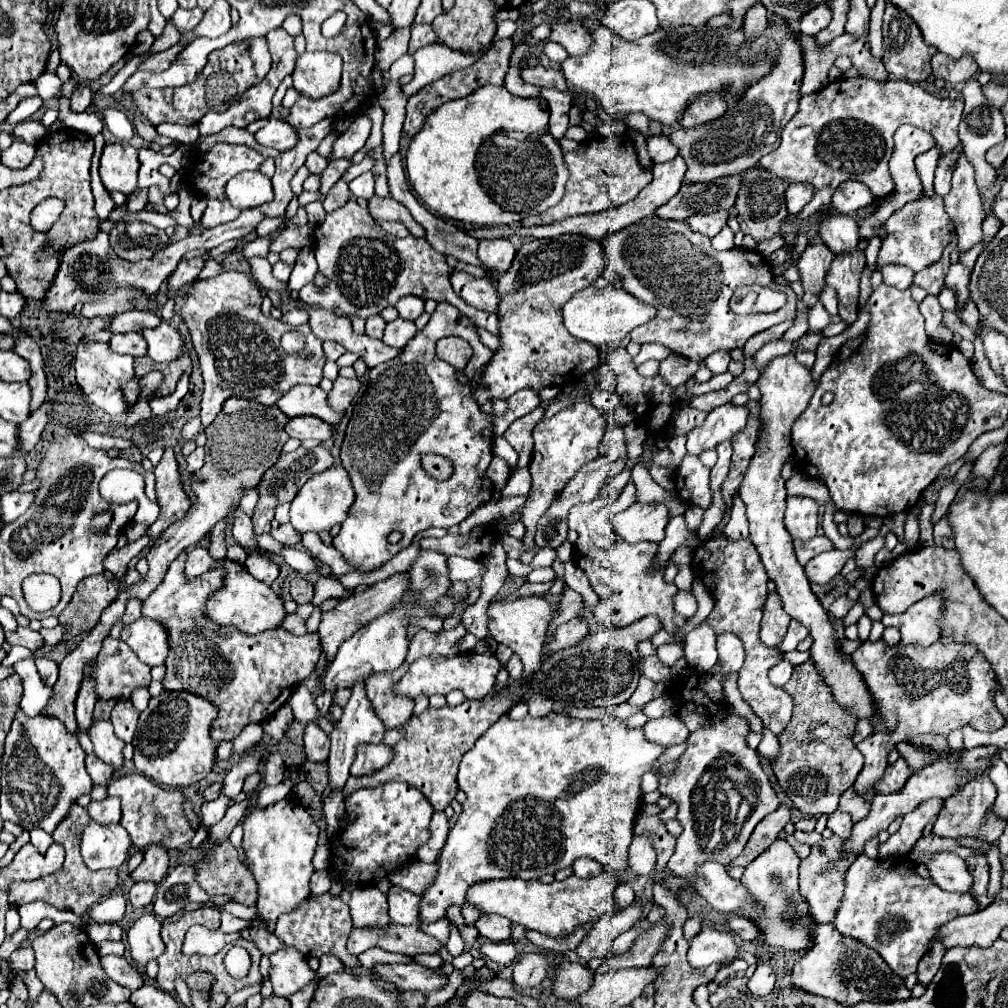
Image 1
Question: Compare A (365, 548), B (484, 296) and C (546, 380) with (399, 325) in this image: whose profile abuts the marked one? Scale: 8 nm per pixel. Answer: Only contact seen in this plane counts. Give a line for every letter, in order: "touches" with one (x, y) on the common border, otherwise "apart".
A: touches (410, 340)
B: apart
C: apart

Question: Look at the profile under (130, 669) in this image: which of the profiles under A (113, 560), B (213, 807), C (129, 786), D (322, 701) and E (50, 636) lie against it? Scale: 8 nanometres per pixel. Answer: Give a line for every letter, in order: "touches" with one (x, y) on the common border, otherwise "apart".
A: apart
B: apart
C: apart
D: apart
E: apart

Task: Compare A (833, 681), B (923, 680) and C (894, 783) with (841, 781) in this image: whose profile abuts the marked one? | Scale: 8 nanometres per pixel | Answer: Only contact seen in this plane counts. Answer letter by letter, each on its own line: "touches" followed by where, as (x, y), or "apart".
A: touches (831, 691)
B: touches (862, 765)
C: apart

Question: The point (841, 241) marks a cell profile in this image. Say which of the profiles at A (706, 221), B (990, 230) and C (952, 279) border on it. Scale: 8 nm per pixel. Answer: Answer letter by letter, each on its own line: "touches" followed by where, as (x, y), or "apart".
A: apart
B: apart
C: apart

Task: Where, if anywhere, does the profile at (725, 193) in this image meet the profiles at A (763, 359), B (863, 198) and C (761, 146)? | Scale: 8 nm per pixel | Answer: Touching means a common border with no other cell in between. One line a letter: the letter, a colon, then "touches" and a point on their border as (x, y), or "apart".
A: apart
B: apart
C: touches (711, 180)

